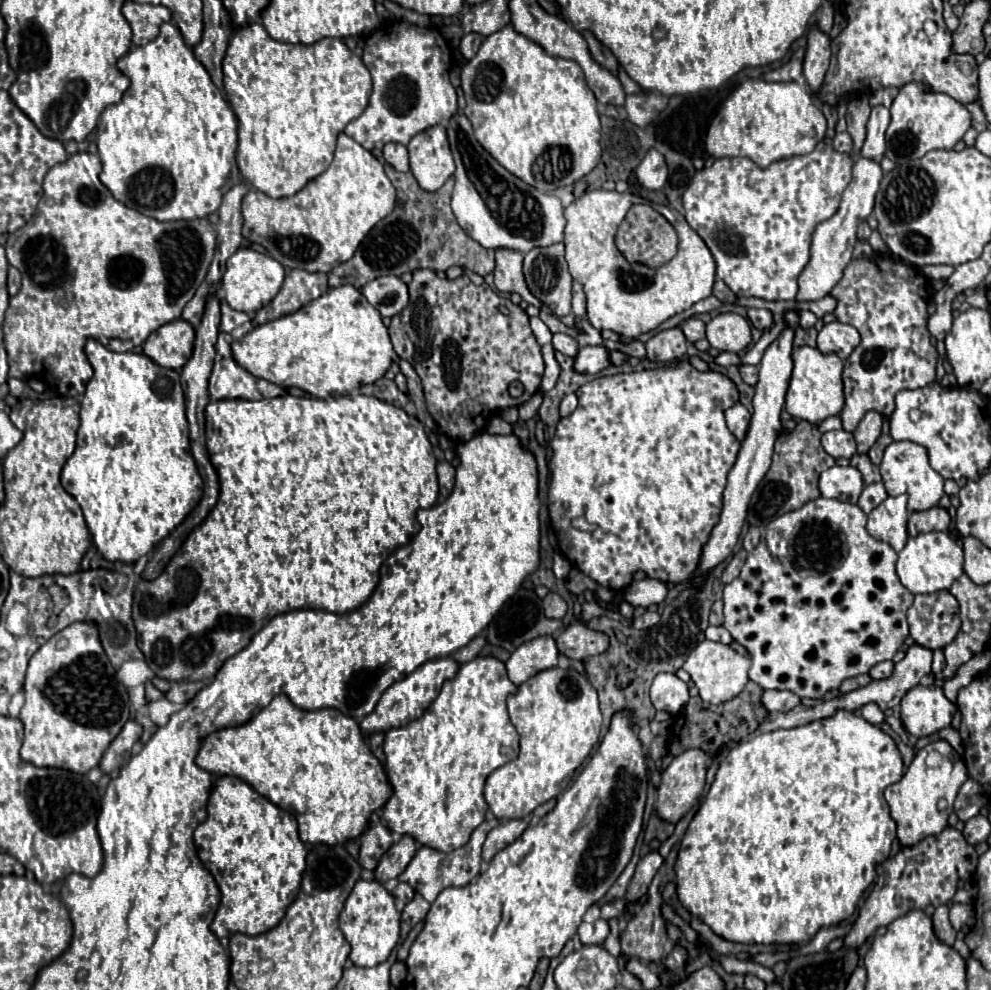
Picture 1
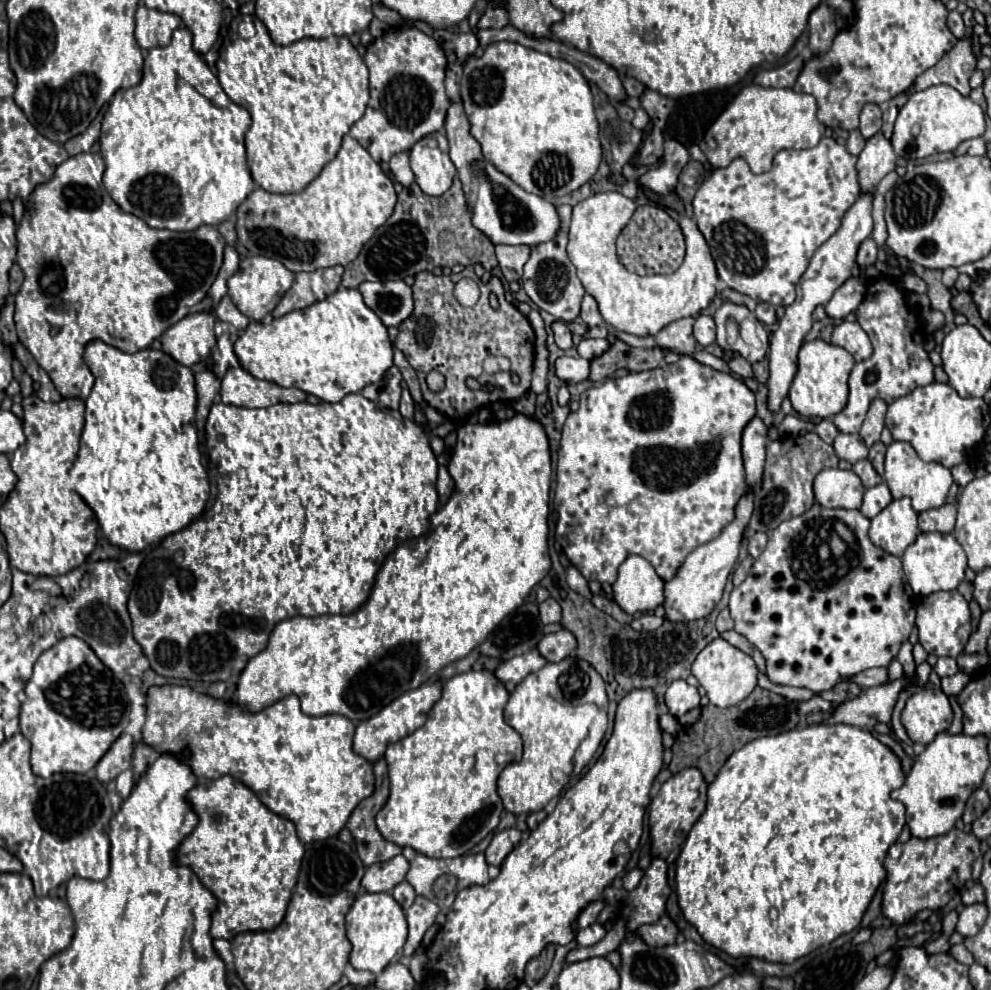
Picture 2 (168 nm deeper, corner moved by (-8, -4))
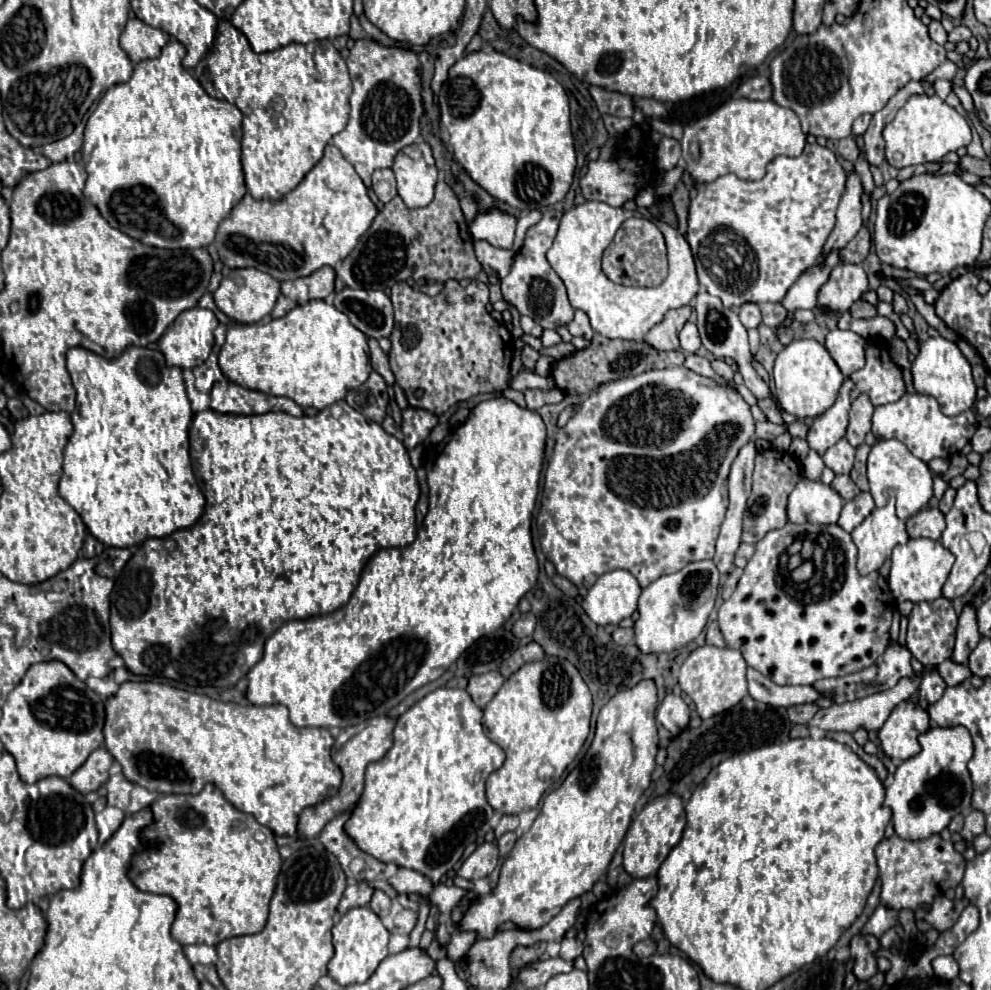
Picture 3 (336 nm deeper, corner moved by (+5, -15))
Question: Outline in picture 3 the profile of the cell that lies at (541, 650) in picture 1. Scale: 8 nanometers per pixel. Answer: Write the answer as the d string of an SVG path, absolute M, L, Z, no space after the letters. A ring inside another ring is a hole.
M499 672L471 676L469 684L467 684L467 692L479 708L485 708L485 704L497 694L497 690L501 688L503 682L505 682L505 678Z

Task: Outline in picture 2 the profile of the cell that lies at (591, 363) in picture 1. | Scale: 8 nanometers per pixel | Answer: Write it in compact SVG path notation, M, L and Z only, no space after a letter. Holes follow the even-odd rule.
M564 355L556 361L556 375L566 383L580 383L590 377L590 361Z

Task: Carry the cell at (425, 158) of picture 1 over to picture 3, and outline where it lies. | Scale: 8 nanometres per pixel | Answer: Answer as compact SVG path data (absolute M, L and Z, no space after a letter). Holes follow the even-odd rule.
M411 145L406 146L395 156L391 170L395 172L397 190L407 208L421 208L431 203L438 180L433 153L432 160L423 156L416 158Z

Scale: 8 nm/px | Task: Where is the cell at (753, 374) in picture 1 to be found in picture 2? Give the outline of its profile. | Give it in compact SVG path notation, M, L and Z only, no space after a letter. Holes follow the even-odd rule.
M734 357L728 365L730 365L732 373L736 373L738 377L744 377L744 379L752 377L752 365L744 357Z

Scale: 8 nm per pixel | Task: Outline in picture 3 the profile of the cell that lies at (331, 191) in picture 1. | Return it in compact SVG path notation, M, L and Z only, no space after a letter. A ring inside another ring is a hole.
M329 144L323 158L305 174L301 184L285 194L281 200L255 200L251 194L245 194L229 212L229 216L219 224L215 236L215 248L219 258L229 268L257 268L271 274L277 280L295 280L309 276L321 266L337 266L349 252L355 248L361 234L367 232L377 208L371 202L363 180L357 176L355 168L343 158L343 154Z

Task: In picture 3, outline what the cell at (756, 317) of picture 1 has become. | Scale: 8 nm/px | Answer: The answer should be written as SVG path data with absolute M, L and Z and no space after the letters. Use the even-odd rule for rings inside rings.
M749 302L739 308L739 318L745 328L757 328L761 324L761 310L757 304Z

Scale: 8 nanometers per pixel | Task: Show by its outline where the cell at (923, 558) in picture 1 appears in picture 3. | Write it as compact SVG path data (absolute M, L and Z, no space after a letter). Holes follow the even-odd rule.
M911 538L903 546L893 548L891 556L891 574L889 574L889 588L893 592L893 598L897 602L923 602L923 600L935 600L941 598L941 588L949 576L949 568L953 566L955 556L943 548L939 540L931 538Z

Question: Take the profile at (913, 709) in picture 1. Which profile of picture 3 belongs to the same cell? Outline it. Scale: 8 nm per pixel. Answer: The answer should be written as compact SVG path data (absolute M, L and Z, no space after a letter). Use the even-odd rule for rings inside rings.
M901 702L899 706L895 706L895 710L887 718L887 722L879 728L879 748L889 758L907 760L921 750L917 736L927 730L929 730L929 714L923 708L917 708L917 702Z

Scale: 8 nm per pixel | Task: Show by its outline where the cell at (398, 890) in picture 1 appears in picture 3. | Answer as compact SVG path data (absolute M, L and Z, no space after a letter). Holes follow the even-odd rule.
M375 890L375 892L373 892L373 898L371 898L371 902L369 902L369 908L371 908L379 918L383 918L383 916L387 916L389 910L391 910L391 898L389 898L383 890Z

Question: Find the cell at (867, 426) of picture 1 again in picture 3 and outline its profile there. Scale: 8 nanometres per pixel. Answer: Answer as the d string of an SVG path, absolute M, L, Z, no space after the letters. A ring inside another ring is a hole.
M859 394L853 404L851 404L851 412L849 412L849 426L847 426L847 434L845 438L849 440L851 446L859 446L865 440L865 434L871 430L871 416L873 416L873 404L869 400L867 394Z

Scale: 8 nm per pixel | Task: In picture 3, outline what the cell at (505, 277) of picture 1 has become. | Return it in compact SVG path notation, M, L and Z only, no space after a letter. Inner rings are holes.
M475 240L475 256L481 262L483 270L489 276L497 276L497 278L505 278L509 274L509 268L513 264L513 250L503 250L503 248L495 248L485 240Z

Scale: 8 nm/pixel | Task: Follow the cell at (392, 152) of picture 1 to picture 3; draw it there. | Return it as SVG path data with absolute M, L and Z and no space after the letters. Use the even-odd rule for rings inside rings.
M385 168L385 170L375 170L375 172L371 174L371 188L373 188L373 192L377 194L377 198L379 198L381 202L389 202L389 200L397 194L393 170L389 170L389 168Z

